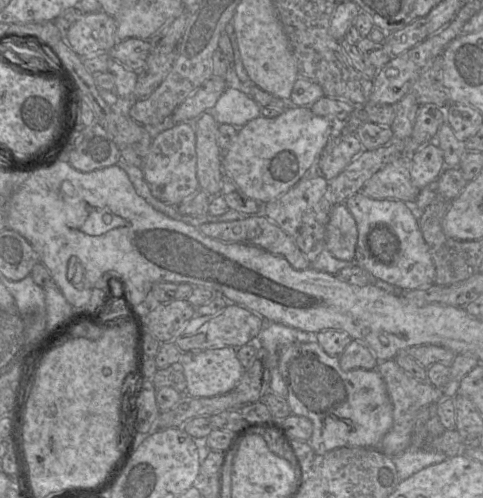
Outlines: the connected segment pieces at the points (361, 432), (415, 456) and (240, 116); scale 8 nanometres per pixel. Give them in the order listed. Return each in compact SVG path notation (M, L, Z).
M315 340L294 342L279 346L278 369L287 387L286 400L291 413L311 420L312 436L309 444L316 455L325 454L341 447L378 448L393 425L393 406L386 386L376 369L353 369L344 371L338 357L329 356Z
M411 446L401 454L392 457L400 480L405 480L420 470L434 464L439 464L449 457L442 452L436 452L421 447Z
M227 87L213 107L212 115L218 124L230 124L241 128L259 117L262 108L264 107L260 107L248 94L237 88Z

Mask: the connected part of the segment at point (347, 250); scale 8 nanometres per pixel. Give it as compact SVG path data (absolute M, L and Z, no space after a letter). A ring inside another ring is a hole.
M345 203L332 206L326 226L325 247L337 259L355 260L357 226Z

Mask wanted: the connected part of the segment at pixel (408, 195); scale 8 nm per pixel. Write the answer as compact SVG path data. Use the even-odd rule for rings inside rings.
M399 157L373 174L359 192L375 199L414 202L420 190L413 184L410 157Z

